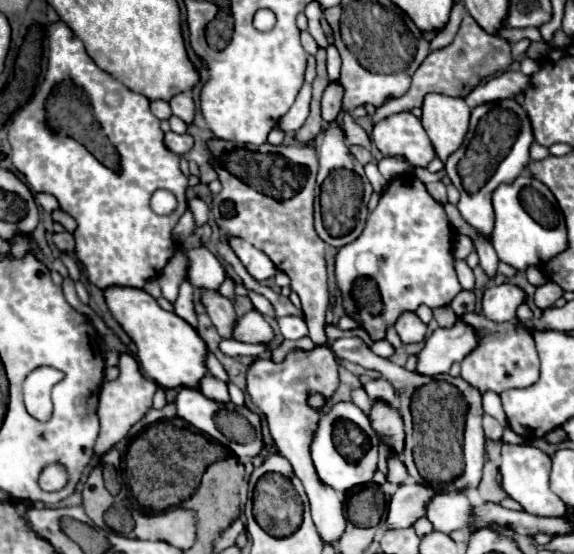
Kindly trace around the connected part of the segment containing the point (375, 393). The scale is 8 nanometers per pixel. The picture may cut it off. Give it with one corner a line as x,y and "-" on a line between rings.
380,378
380,382
378,380
376,382
368,382
364,386
364,390
366,390
366,394
370,396
372,402
388,402
388,404
394,404
394,406
398,402
392,384
388,380
384,380
384,378

